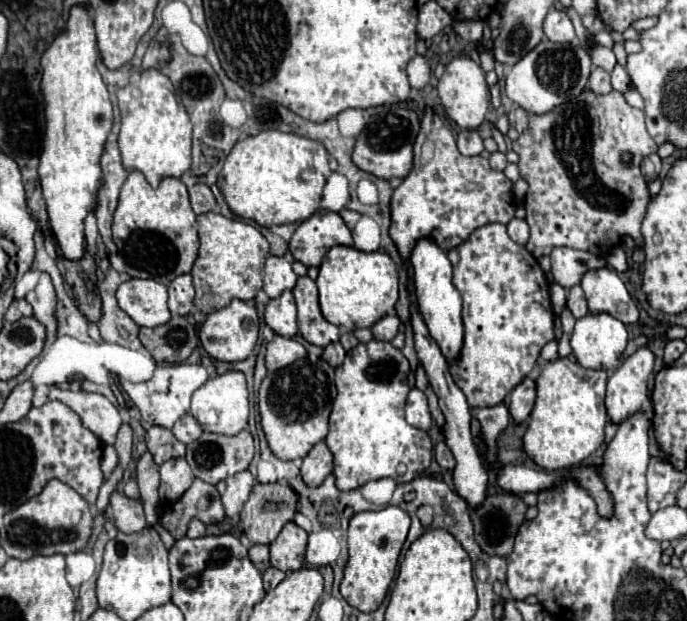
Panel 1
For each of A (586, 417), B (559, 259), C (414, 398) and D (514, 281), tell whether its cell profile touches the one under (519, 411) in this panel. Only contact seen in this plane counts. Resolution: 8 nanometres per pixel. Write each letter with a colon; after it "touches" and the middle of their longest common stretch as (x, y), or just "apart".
A: touches (534, 401)
B: apart
C: apart
D: touches (514, 387)

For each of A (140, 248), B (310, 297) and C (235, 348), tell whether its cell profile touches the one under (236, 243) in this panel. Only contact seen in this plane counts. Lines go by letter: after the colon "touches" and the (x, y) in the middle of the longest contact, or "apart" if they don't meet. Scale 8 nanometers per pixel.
A: touches (198, 243)
B: apart
C: touches (227, 305)

